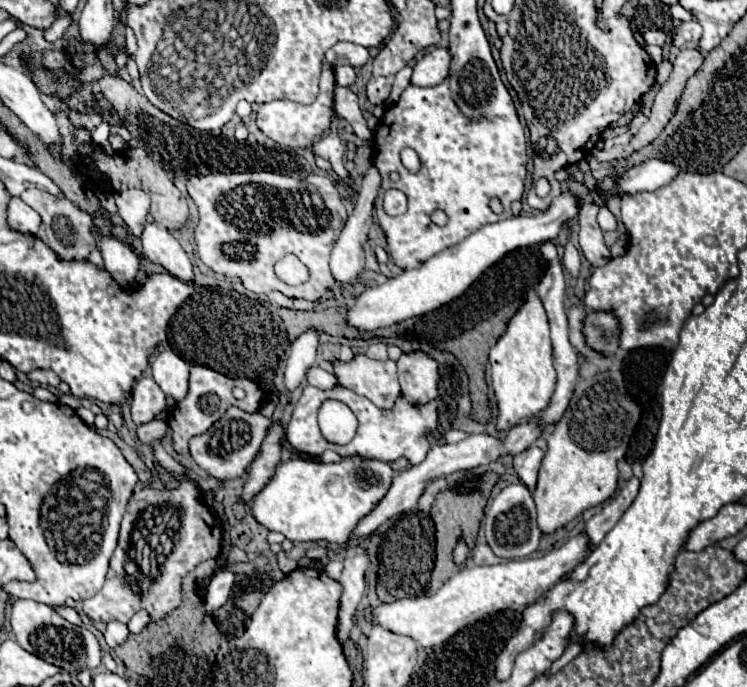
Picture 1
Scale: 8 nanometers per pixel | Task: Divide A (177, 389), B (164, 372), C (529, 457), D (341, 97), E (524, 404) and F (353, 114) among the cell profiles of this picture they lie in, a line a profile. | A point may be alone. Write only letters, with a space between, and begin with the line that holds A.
A B
C
D F
E

